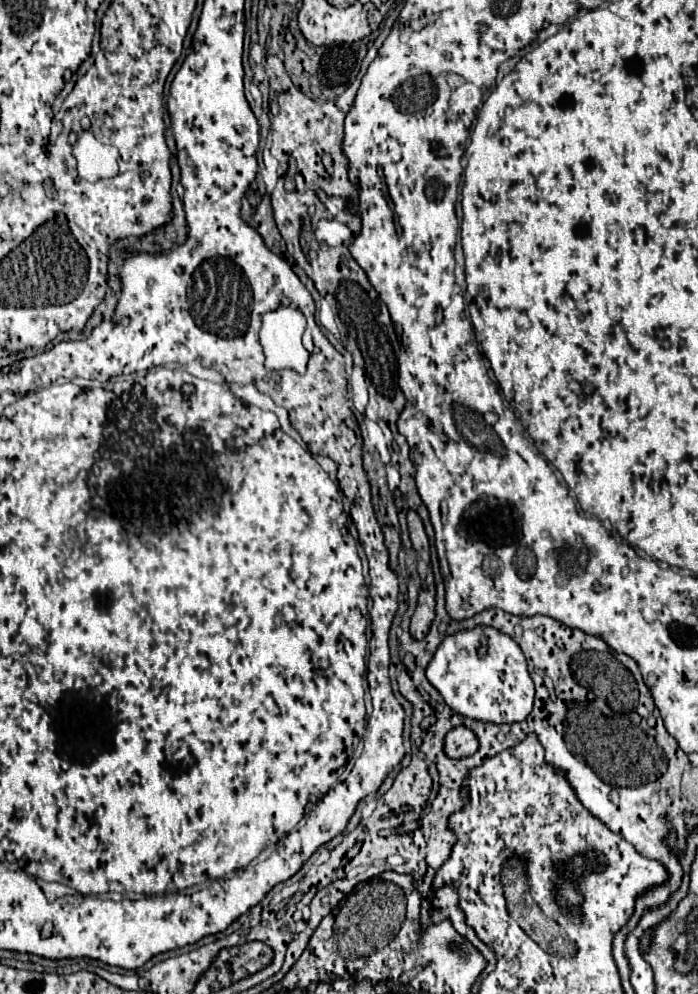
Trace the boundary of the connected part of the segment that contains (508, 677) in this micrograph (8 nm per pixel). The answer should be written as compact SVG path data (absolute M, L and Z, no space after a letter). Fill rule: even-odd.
M476 626L446 636L426 668L426 678L454 712L494 724L518 722L532 712L534 682L516 640L492 626ZM508 700L520 700L516 706Z

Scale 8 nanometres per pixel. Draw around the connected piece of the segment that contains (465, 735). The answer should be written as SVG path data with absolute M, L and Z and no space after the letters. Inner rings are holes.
M456 726L446 734L444 750L450 758L462 758L472 756L478 750L478 738L476 734L466 726Z

